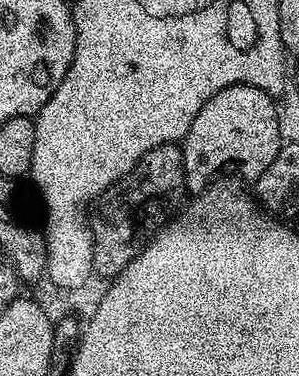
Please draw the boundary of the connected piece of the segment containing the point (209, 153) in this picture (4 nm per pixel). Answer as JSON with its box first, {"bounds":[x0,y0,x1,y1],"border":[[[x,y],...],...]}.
{"bounds":[182,85,282,195],"border":[[[231,85],[211,97],[198,111],[190,131],[182,142],[184,150],[184,187],[189,194],[199,195],[223,173],[237,173],[248,183],[274,163],[282,144],[279,135],[277,102],[273,94],[249,85]]]}

